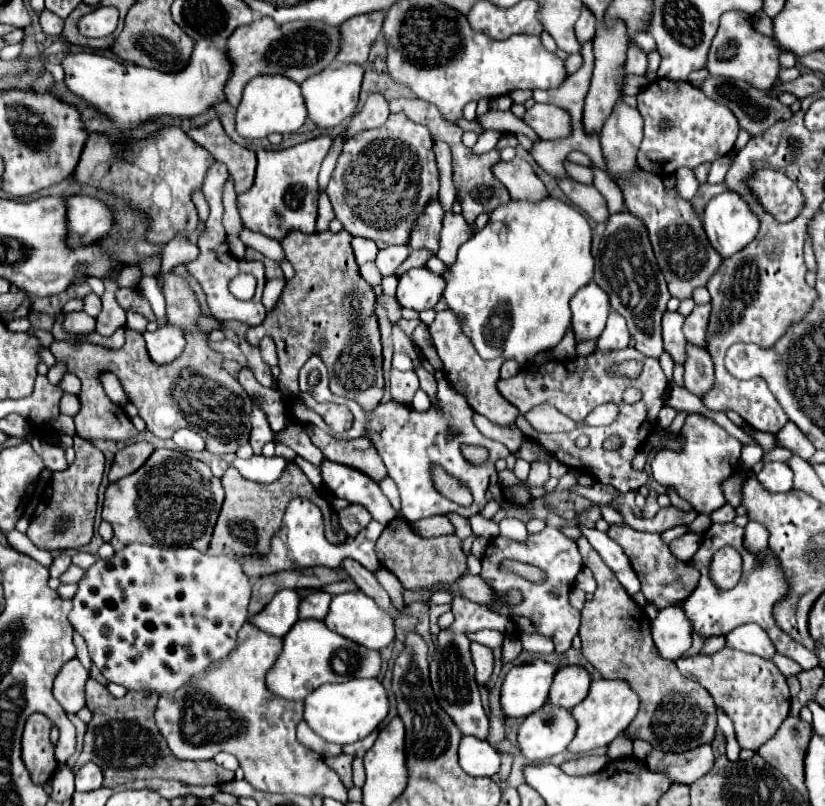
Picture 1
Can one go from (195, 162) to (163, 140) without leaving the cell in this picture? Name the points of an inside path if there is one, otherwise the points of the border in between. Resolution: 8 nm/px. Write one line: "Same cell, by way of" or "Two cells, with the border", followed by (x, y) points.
Same cell, by way of (176, 155)

